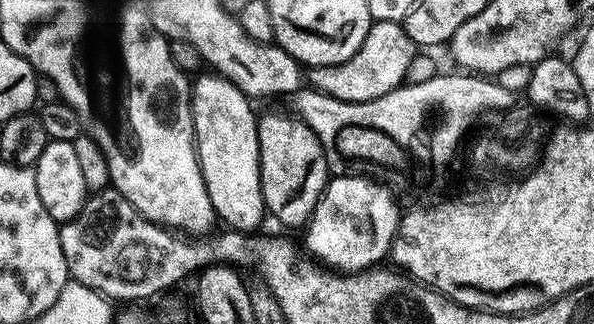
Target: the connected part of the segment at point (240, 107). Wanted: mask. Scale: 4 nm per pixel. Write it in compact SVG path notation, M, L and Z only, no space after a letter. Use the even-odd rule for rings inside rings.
M209 72L204 78L195 78L193 82L193 101L195 104L195 131L199 147L199 163L203 172L209 198L213 200L215 213L223 218L232 230L255 232L263 222L263 214L268 213L263 199L261 184L261 166L259 162L259 118L253 107L252 99L236 82L219 72Z

